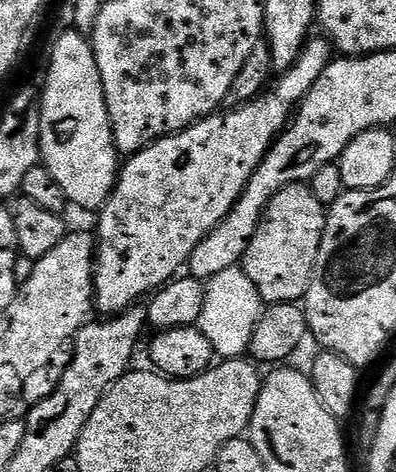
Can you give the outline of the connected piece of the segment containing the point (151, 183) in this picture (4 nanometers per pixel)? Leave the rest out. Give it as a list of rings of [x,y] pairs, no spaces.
[[[325,37],[311,38],[302,48],[296,62],[267,86],[262,94],[250,99],[241,107],[232,107],[221,113],[207,115],[175,135],[150,143],[143,151],[137,151],[121,164],[114,192],[97,212],[96,258],[94,261],[94,305],[103,316],[119,315],[139,301],[166,286],[178,271],[187,266],[200,241],[208,237],[228,217],[228,213],[240,201],[252,173],[264,161],[278,136],[286,130],[301,104],[302,98],[316,85],[316,80],[330,60],[335,58],[334,44]]]

